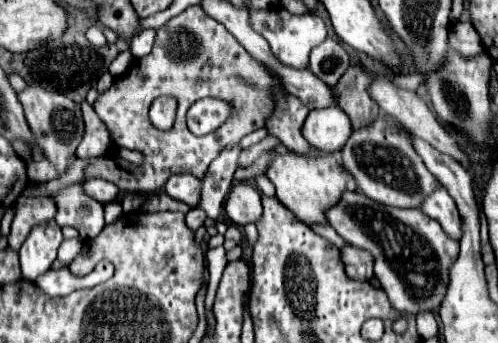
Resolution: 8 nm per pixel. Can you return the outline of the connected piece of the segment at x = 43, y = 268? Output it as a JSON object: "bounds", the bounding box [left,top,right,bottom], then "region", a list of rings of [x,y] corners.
{"bounds":[20,220,62,282],"region":[[[54,220],[34,226],[20,248],[22,278],[34,282],[40,274],[48,272],[52,262],[56,260],[56,250],[60,242],[62,232]]]}

